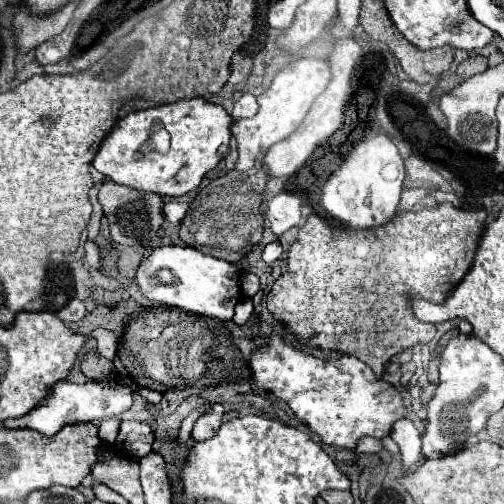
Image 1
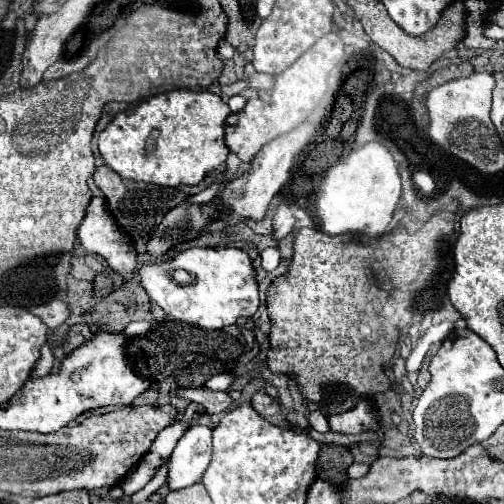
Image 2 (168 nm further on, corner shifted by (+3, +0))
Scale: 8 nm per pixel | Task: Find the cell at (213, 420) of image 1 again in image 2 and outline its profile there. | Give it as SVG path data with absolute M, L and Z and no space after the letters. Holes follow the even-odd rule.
M193 425L177 441L167 463L167 489L179 491L201 481L211 463L211 427Z

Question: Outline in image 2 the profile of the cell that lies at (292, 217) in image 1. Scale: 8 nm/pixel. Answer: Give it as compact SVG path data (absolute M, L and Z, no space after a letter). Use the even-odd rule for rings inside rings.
M279 205L277 213L275 213L275 219L273 219L273 237L275 239L287 237L293 229L293 223L295 223L295 217L293 217L291 209L287 205Z

